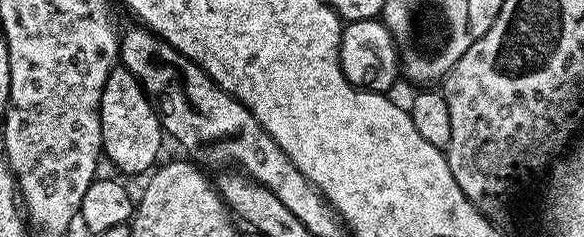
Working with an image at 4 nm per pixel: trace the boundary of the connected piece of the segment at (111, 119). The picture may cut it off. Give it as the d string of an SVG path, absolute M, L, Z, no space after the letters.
M115 67L108 75L108 83L104 83L104 95L100 99L100 127L103 154L122 172L145 174L159 160L157 157L166 137L162 124L154 104L127 69Z

